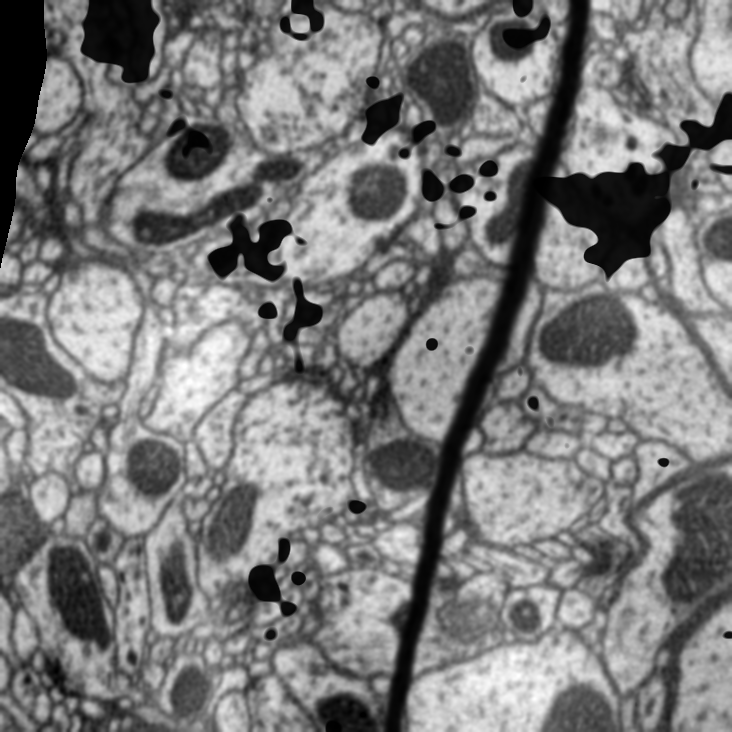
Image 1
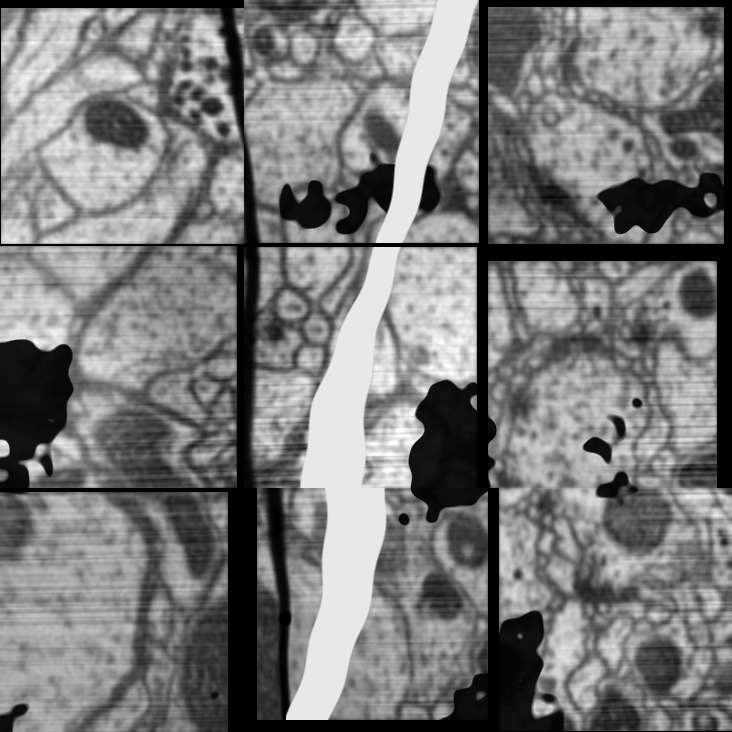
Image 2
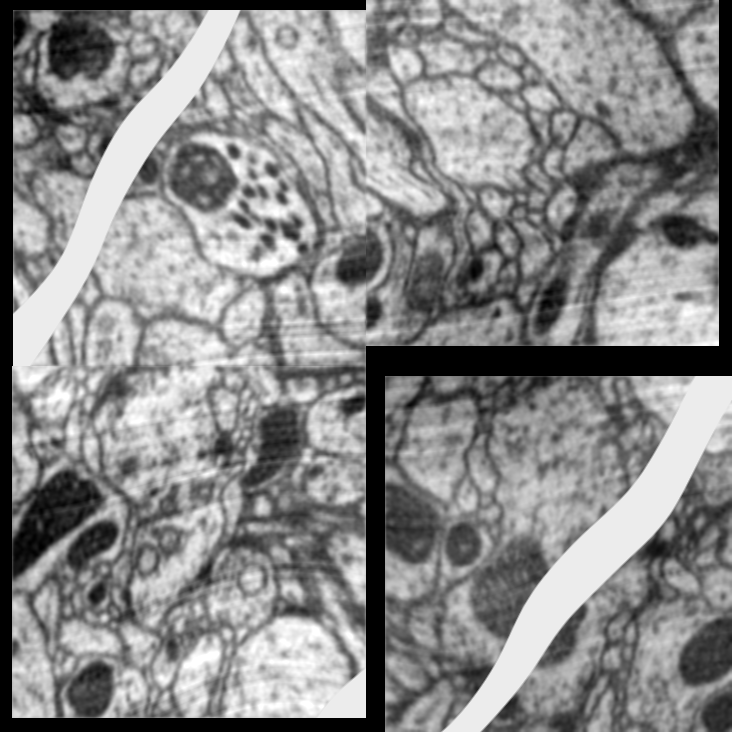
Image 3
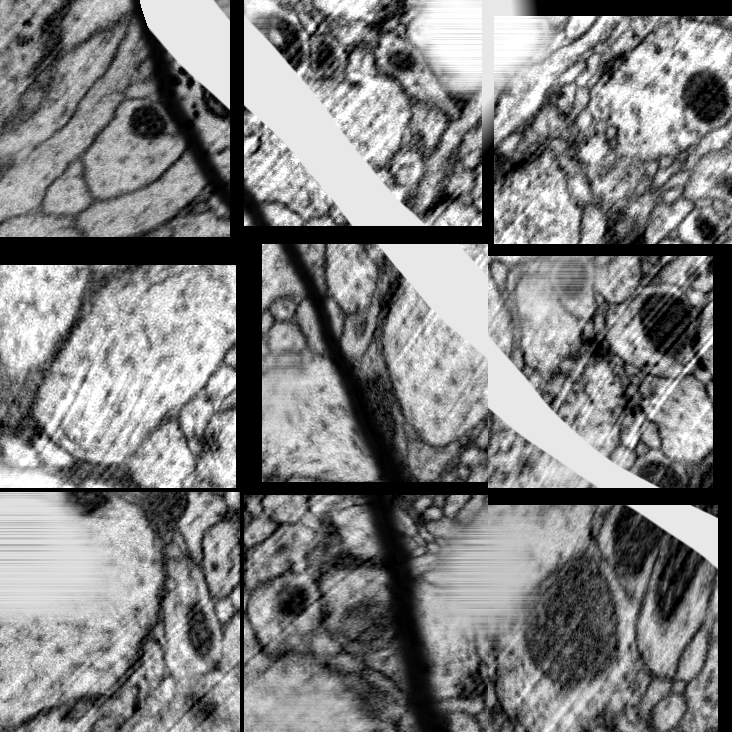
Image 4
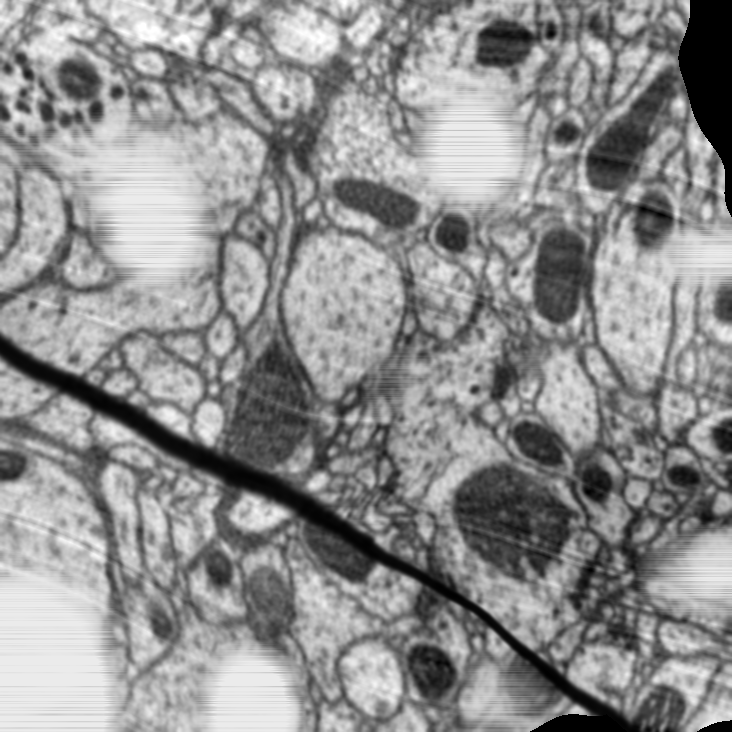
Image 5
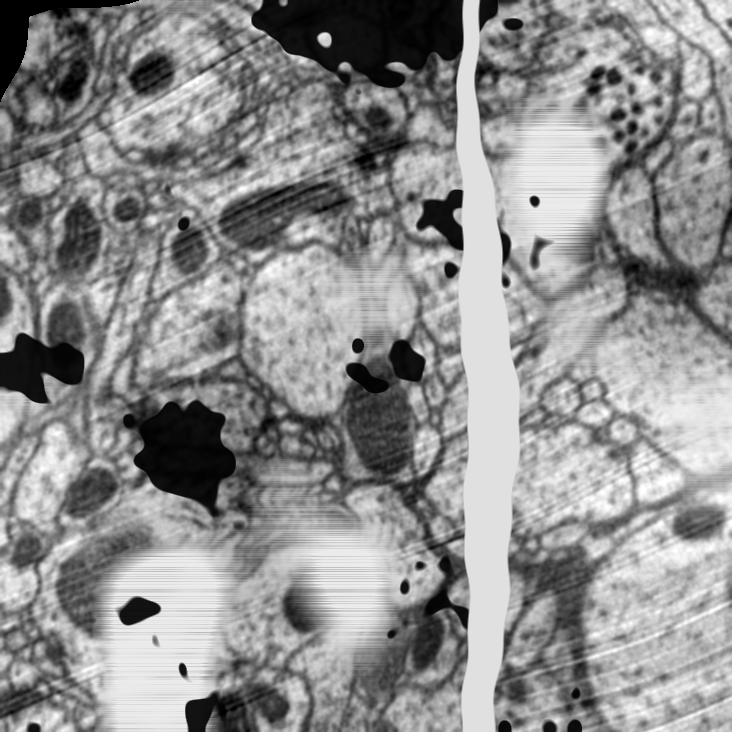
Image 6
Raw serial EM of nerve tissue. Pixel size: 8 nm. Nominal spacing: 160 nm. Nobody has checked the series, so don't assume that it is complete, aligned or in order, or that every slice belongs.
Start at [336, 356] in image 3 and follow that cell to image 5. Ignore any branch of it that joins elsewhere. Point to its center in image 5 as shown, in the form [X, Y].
[43, 215]

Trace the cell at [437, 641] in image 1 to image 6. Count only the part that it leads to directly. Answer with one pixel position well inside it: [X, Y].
[329, 662]

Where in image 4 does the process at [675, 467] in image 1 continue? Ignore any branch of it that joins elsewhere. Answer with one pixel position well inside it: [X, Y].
[159, 464]

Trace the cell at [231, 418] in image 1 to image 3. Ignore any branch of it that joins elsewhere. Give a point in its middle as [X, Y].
[481, 471]

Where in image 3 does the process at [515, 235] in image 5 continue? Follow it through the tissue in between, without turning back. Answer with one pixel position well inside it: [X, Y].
[141, 648]

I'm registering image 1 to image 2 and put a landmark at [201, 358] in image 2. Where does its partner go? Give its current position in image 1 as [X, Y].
[633, 437]

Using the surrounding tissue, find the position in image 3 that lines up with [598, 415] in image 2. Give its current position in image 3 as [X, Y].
[544, 442]

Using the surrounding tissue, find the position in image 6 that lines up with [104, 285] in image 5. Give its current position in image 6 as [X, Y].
[583, 293]

